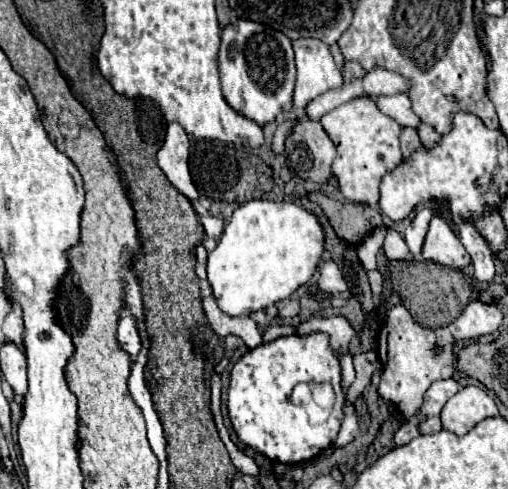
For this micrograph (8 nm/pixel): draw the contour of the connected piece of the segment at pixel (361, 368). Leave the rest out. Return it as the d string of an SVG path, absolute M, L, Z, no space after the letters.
M367 352L367 354L355 354L353 356L353 366L355 366L355 372L357 372L357 378L355 382L351 384L349 388L349 400L355 402L363 392L365 388L371 384L371 376L375 370L381 368L381 362L379 362L379 356L377 352Z

